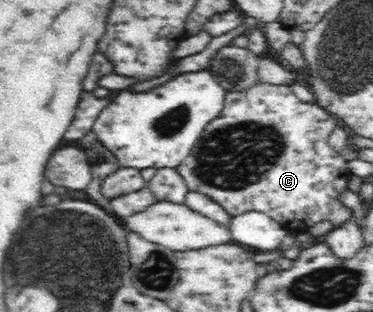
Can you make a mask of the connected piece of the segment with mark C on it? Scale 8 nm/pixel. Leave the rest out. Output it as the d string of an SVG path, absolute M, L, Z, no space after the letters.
M257 82L251 87L232 88L225 91L225 103L219 117L207 125L205 133L199 138L191 153L176 167L179 175L183 177L190 191L199 192L213 201L217 202L229 215L238 216L248 211L259 211L265 215L275 218L291 232L307 230L307 228L319 223L320 221L329 221L334 227L345 223L351 217L351 208L343 205L338 196L344 190L349 178L349 168L347 160L341 154L329 145L329 136L331 131L337 127L339 121L335 120L333 114L322 108L317 103L303 102L295 96L293 90L287 85L273 85Z

